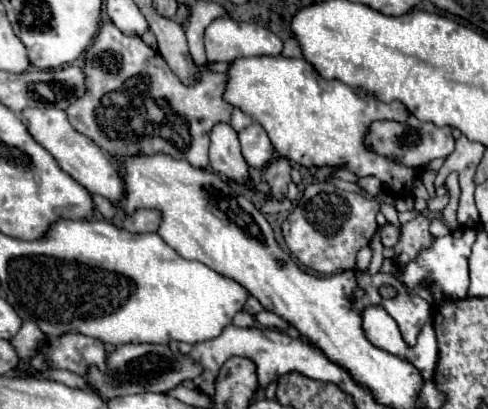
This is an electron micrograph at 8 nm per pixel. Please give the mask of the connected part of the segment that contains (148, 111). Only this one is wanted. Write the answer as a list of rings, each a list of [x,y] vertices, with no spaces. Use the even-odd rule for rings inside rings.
[[[114,23],[100,25],[92,45],[84,51],[86,91],[66,113],[70,125],[90,137],[108,153],[166,153],[186,159],[198,169],[208,167],[208,143],[214,123],[230,123],[232,105],[222,99],[224,73],[204,73],[202,81],[184,87],[170,71],[160,53],[152,51],[140,37],[124,35]]]

